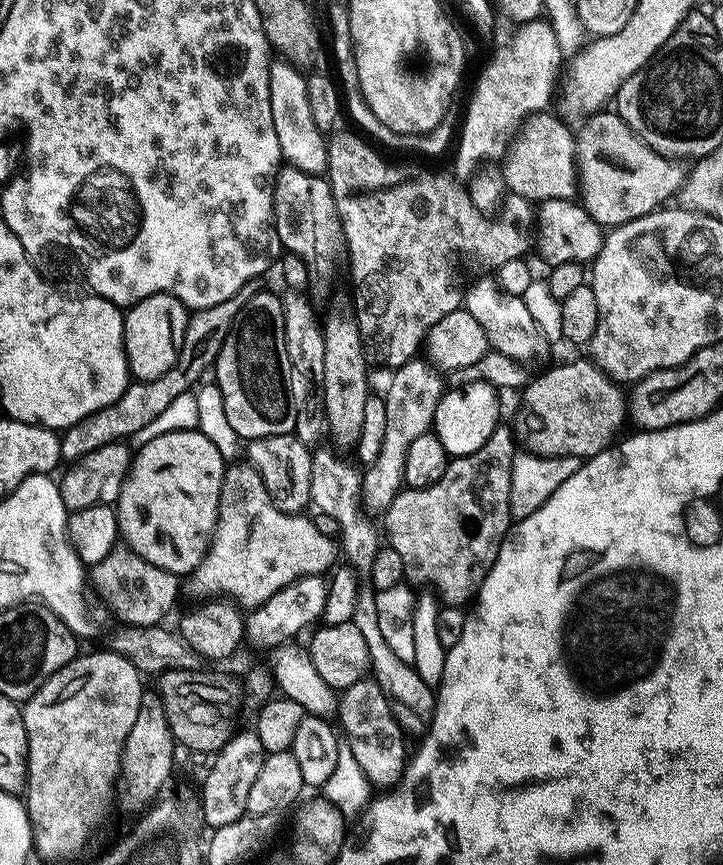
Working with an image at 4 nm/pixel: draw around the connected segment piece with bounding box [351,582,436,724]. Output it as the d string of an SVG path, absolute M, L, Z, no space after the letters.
M364 582L359 585L356 594L355 613L351 619L366 640L369 661L375 679L385 683L389 697L398 706L400 704L410 715L424 722L423 724L431 723L435 713L435 691L431 685L422 682L422 678L418 677L416 670L407 661L399 659L391 650L382 630L378 627L376 593L377 591L369 583Z

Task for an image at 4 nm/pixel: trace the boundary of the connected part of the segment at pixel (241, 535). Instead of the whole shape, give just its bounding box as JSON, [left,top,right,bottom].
[186,462,338,610]

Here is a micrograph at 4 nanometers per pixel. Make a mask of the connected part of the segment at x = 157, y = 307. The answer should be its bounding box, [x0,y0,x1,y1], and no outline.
[124,292,189,381]

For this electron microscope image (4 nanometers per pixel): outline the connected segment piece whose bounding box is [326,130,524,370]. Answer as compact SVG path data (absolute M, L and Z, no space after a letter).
M333 131L326 140L328 145L326 180L331 185L332 199L335 201L335 215L339 217L339 222L342 225L342 233L350 252L360 252L360 256L384 256L384 280L388 280L388 288L392 288L392 300L388 300L388 308L384 308L384 356L388 356L388 360L392 360L392 370L395 370L407 364L409 360L417 355L416 350L419 346L421 349L422 343L426 338L426 333L433 325L437 324L442 318L446 318L446 314L457 311L456 256L460 260L465 260L468 264L477 264L480 268L498 270L506 262L521 259L523 252L520 251L524 248L524 236L514 225L507 224L504 220L491 220L490 217L484 216L483 210L476 208L475 202L477 203L477 201L474 199L473 193L465 185L464 189L460 185L463 183L455 175L447 172L447 176L443 170L437 171L436 176L420 176L420 180L412 180L412 184L400 184L400 188L392 188L392 192L388 192L388 188L384 188L384 192L376 192L376 196L364 196L364 200L356 200L356 196L352 196L352 152L364 152L364 156L368 156L368 151L373 145L363 135L357 134L355 131L352 131L353 133L340 131Z

